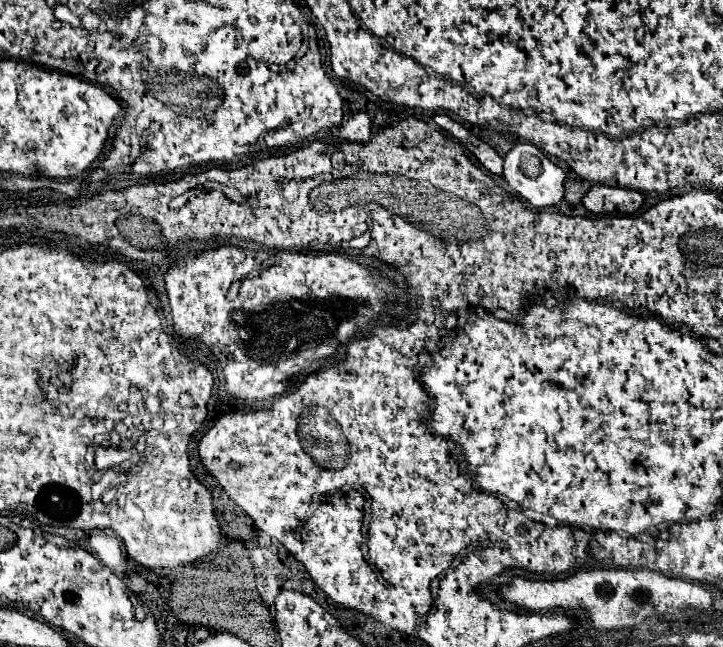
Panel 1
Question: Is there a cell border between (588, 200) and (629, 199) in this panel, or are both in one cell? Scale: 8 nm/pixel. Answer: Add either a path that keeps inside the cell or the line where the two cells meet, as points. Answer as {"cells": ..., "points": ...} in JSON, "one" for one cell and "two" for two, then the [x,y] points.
{"cells":"one","points":[[604,191]]}

